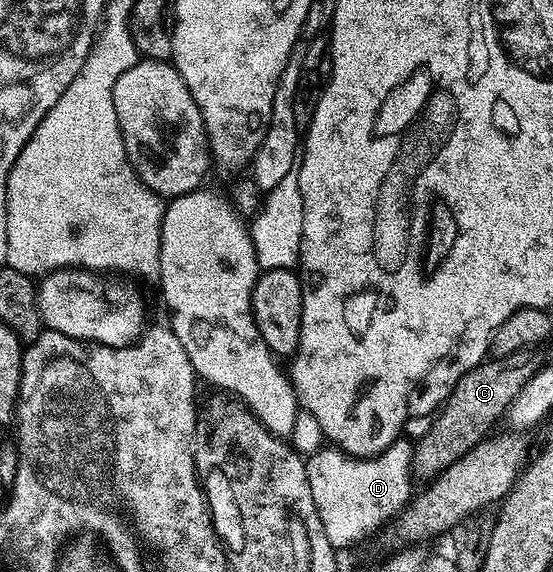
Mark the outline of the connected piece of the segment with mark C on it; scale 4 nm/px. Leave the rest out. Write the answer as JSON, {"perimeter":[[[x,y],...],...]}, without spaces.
{"perimeter":[[[525,353],[512,354],[509,358],[491,357],[460,376],[460,380],[446,397],[440,413],[433,419],[435,422],[423,432],[419,442],[413,443],[414,474],[417,477],[433,479],[487,435],[485,433],[493,426],[494,421],[507,413],[514,398],[525,385],[528,379],[526,369],[530,366],[526,358],[529,357]]]}

